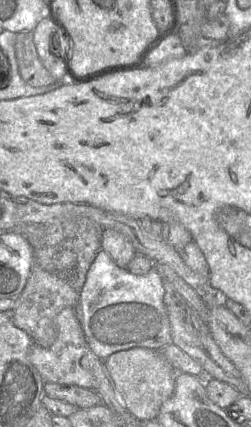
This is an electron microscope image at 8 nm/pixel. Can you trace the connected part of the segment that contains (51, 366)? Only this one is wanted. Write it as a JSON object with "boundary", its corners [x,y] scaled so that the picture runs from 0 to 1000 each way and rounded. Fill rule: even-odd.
{"boundary":[[[267,719],[239,728],[219,747],[219,766],[227,778],[219,801],[191,815],[131,806],[112,829],[120,848],[163,878],[175,897],[299,902],[375,913],[367,874],[323,855],[323,841],[367,820],[355,815],[299,724]]]}

